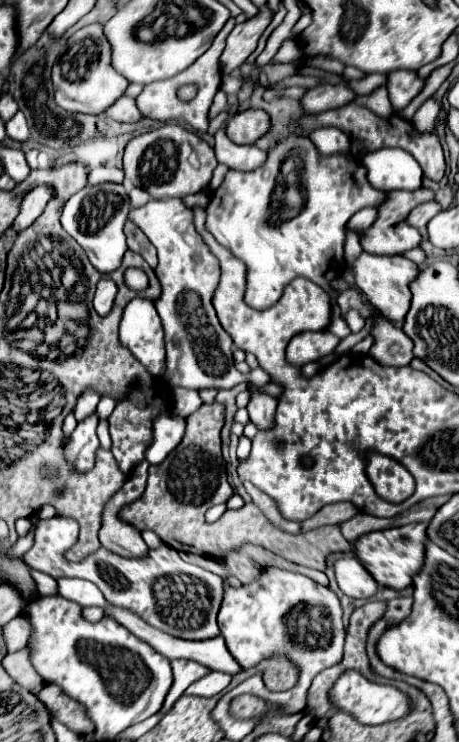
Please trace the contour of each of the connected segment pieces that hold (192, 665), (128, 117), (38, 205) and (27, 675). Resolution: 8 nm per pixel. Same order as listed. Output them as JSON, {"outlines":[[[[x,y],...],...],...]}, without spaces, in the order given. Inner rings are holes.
{"outlines":[[[[172,660],[170,662],[172,664],[172,668],[174,668],[174,684],[170,686],[170,692],[166,694],[166,700],[164,700],[164,708],[162,708],[162,712],[168,712],[172,706],[174,706],[174,702],[184,694],[184,690],[194,682],[194,680],[198,680],[198,678],[202,678],[204,674],[208,674],[210,670],[208,668],[204,668],[204,666],[200,666],[198,662],[192,662],[192,660]]],[[[128,96],[118,98],[104,114],[110,116],[112,120],[118,120],[118,122],[138,122],[142,118],[140,110],[136,108],[136,102]]],[[[38,186],[34,190],[30,190],[24,198],[22,198],[22,204],[20,204],[20,214],[16,216],[16,222],[14,226],[4,234],[4,236],[16,236],[16,232],[24,228],[28,228],[30,224],[34,224],[34,220],[42,214],[44,206],[48,204],[48,200],[52,198],[52,190],[48,186]],[[22,220],[22,224],[20,224]]],[[[26,648],[14,654],[6,654],[2,660],[2,668],[8,672],[8,676],[12,676],[22,688],[30,690],[32,694],[40,692],[44,682],[42,678],[36,674],[36,670],[32,668],[30,660],[28,660],[28,652]]]]}

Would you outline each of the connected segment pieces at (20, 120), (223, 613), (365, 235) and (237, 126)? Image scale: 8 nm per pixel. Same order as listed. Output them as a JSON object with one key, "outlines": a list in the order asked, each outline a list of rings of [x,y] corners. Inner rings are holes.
{"outlines":[[[[20,110],[14,114],[12,120],[6,122],[6,134],[8,134],[12,140],[18,140],[18,142],[24,142],[24,140],[30,136],[28,124],[26,124],[26,116],[24,116]]],[[[266,568],[262,576],[248,586],[226,586],[224,602],[218,612],[218,626],[230,654],[243,669],[258,664],[274,652],[284,652],[292,662],[302,664],[302,674],[294,688],[278,694],[266,694],[264,698],[280,704],[284,712],[304,710],[304,698],[312,678],[342,660],[344,626],[338,596],[330,588],[288,570]]],[[[416,188],[416,190],[392,190],[392,192],[386,192],[386,200],[378,206],[378,216],[376,216],[376,222],[366,230],[362,232],[360,236],[360,244],[366,252],[370,254],[382,254],[382,256],[394,256],[394,254],[404,254],[412,248],[416,248],[420,244],[420,232],[416,228],[410,228],[406,218],[408,214],[424,204],[424,202],[430,202],[434,200],[434,192],[430,188]]],[[[244,110],[228,120],[228,138],[236,144],[254,144],[268,134],[272,122],[264,110]]]]}

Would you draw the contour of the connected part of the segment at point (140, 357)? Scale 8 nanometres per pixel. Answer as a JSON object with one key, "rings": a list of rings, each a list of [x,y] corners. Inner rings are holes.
{"rings":[[[134,298],[122,314],[120,342],[154,376],[164,376],[164,330],[150,300]]]}

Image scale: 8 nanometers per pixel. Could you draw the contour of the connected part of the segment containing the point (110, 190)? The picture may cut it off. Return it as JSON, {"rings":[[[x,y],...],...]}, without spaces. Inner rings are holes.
{"rings":[[[106,182],[106,184],[98,184],[98,186],[86,186],[80,192],[76,192],[66,202],[60,222],[62,222],[64,230],[84,248],[92,266],[98,272],[108,274],[120,266],[122,256],[128,250],[126,238],[122,232],[128,212],[130,212],[130,202],[128,202],[128,194],[126,194],[124,186]]]}

